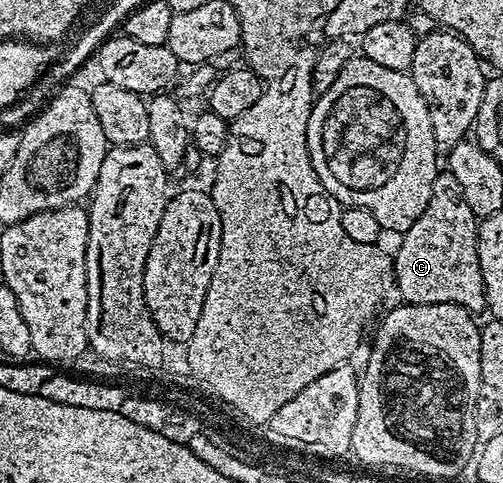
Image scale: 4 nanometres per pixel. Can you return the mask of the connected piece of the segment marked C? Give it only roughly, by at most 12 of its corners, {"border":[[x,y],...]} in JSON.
{"border":[[437,172],[394,255],[409,305],[485,312],[478,219]]}

